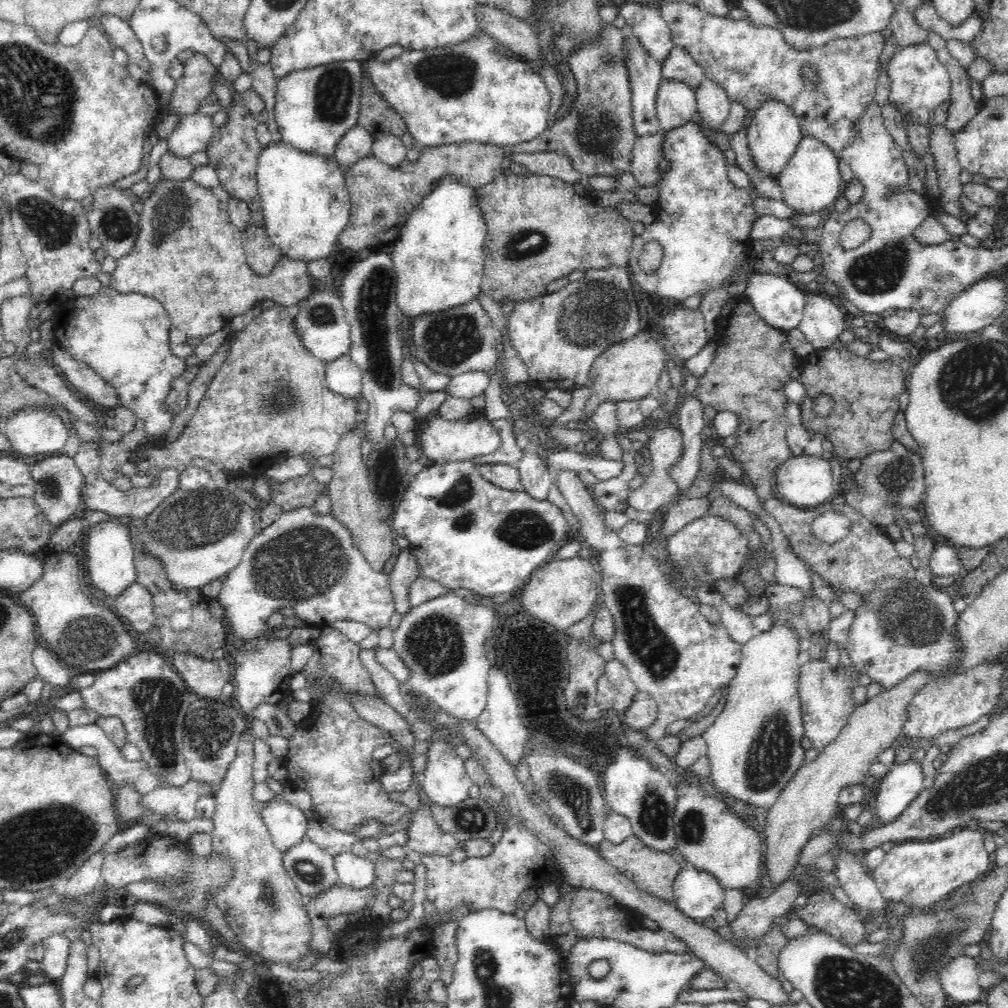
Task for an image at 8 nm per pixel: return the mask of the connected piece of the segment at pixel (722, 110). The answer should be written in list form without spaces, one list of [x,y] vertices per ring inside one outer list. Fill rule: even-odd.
[[[704,78],[698,88],[694,88],[697,112],[704,122],[715,131],[720,131],[724,120],[728,118],[733,102],[727,92],[716,83]]]

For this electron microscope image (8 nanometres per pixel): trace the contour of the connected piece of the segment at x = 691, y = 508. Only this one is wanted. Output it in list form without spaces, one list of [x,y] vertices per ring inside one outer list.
[[[706,496],[677,500],[669,505],[669,510],[662,522],[662,528],[659,530],[660,534],[668,539],[687,524],[704,517],[710,505],[712,502],[708,501]]]

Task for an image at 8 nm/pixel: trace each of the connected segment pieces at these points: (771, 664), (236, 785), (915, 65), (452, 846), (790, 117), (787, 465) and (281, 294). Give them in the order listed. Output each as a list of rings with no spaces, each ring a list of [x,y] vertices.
[[[778,625],[771,626],[768,630],[759,628],[757,633],[752,637],[752,640],[748,640],[742,647],[741,661],[739,662],[737,673],[735,674],[732,682],[729,682],[730,688],[728,688],[728,696],[726,698],[726,706],[724,710],[718,714],[712,725],[708,726],[701,737],[707,742],[707,752],[709,764],[712,764],[712,776],[710,776],[710,782],[712,786],[720,792],[720,795],[730,796],[730,798],[736,798],[736,800],[748,800],[748,805],[754,804],[754,806],[760,806],[760,808],[768,811],[779,798],[782,790],[788,784],[788,780],[794,777],[797,770],[804,764],[804,748],[800,746],[800,738],[805,735],[804,719],[802,718],[801,702],[799,699],[799,672],[801,669],[802,661],[798,656],[798,635],[794,633],[794,629],[790,629],[790,625]]]
[[[250,729],[243,732],[237,744],[237,757],[230,763],[225,774],[226,778],[214,797],[217,806],[213,819],[214,829],[210,833],[213,851],[216,857],[224,856],[231,860],[230,878],[218,888],[214,900],[219,909],[224,912],[224,919],[237,935],[237,940],[242,944],[245,952],[258,954],[266,960],[290,966],[309,954],[312,927],[305,909],[306,898],[300,894],[295,882],[290,878],[283,862],[284,853],[276,848],[270,831],[255,810],[255,800],[252,796],[255,786],[252,776],[254,740],[256,737]]]
[[[927,42],[898,47],[887,64],[886,72],[891,88],[888,101],[900,110],[903,121],[911,118],[913,122],[926,125],[935,109],[951,97],[951,78],[946,65]]]
[[[423,786],[417,795],[420,806],[419,810],[414,812],[407,851],[449,858],[454,850],[462,846],[462,842],[458,841],[454,835],[438,829],[430,811],[430,800],[424,793]]]
[[[770,101],[760,106],[747,128],[748,147],[755,168],[766,177],[778,178],[778,175],[790,162],[796,147],[802,138],[802,129],[798,117],[782,102]]]
[[[822,457],[788,458],[775,470],[775,474],[775,496],[801,509],[831,502],[837,494],[830,461]]]
[[[160,179],[142,198],[143,209],[139,214],[140,220],[140,230],[138,232],[138,238],[134,240],[134,246],[131,247],[130,254],[123,255],[122,258],[116,259],[115,270],[105,277],[106,285],[110,288],[121,292],[122,294],[146,294],[150,298],[158,300],[162,303],[162,307],[166,310],[166,313],[170,316],[170,321],[172,321],[172,327],[178,328],[180,331],[184,332],[184,335],[190,338],[204,339],[218,331],[223,327],[229,325],[229,322],[233,317],[244,314],[253,308],[256,303],[263,302],[266,300],[272,300],[276,305],[292,307],[300,305],[302,301],[305,301],[310,293],[312,293],[312,277],[307,271],[307,262],[302,260],[294,260],[286,256],[278,258],[278,262],[274,264],[267,274],[260,275],[254,274],[253,270],[250,268],[248,262],[246,262],[245,248],[241,242],[242,232],[238,230],[229,219],[228,214],[228,200],[231,196],[220,186],[218,187],[204,187],[200,186],[194,179]]]

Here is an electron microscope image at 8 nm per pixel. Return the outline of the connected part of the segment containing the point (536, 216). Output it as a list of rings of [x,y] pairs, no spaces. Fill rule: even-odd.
[[[500,167],[494,180],[476,189],[475,196],[486,221],[482,293],[498,303],[544,296],[552,280],[567,277],[574,270],[629,264],[633,222],[616,208],[602,207],[589,195],[580,195],[570,183]]]

